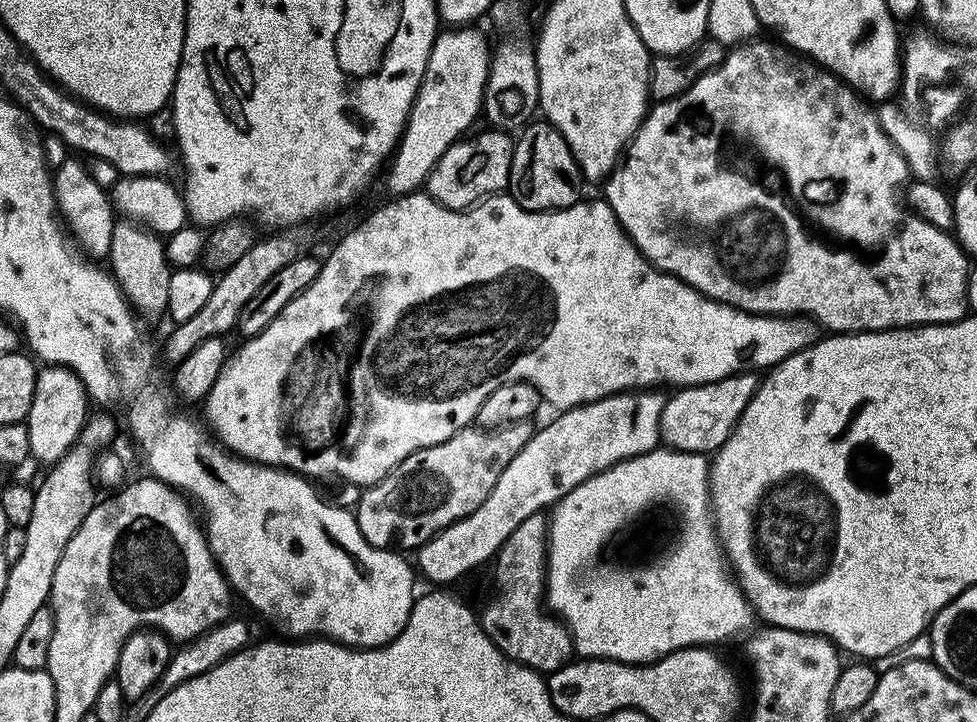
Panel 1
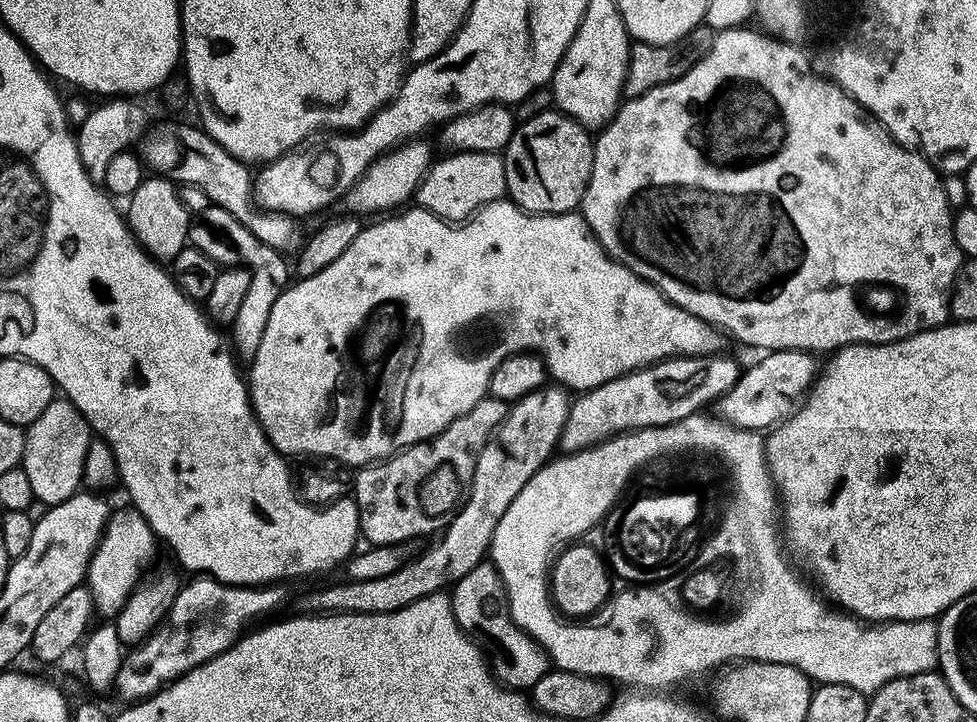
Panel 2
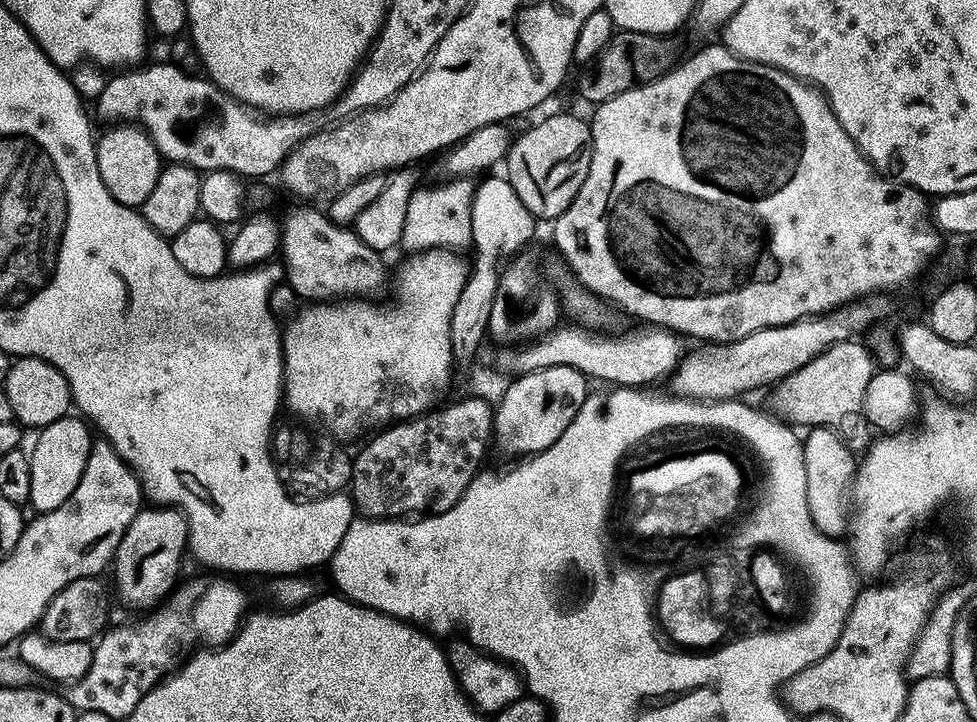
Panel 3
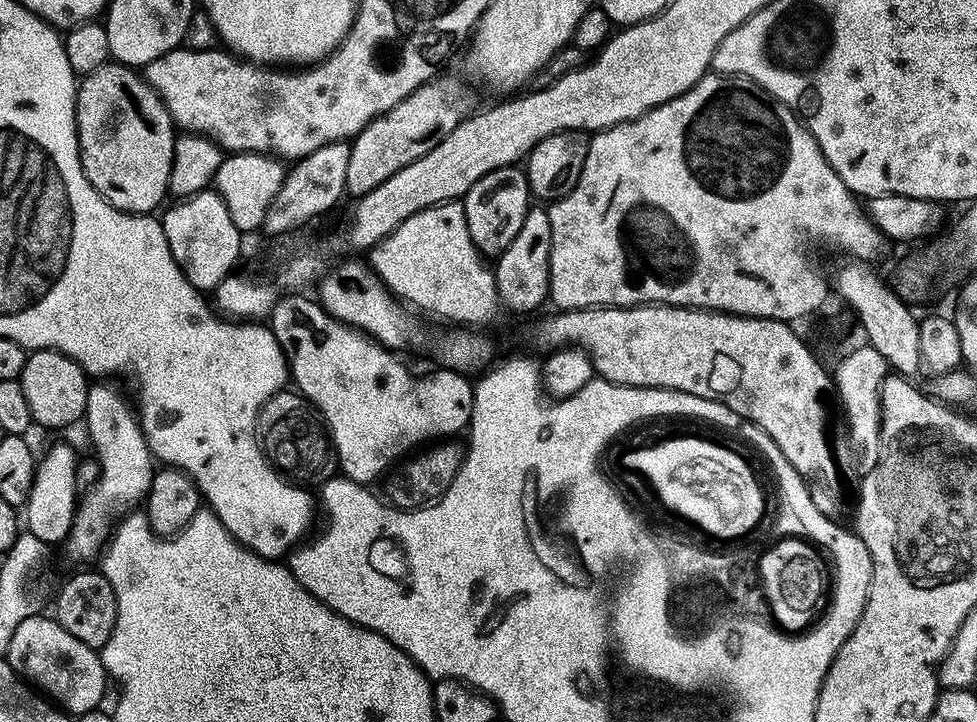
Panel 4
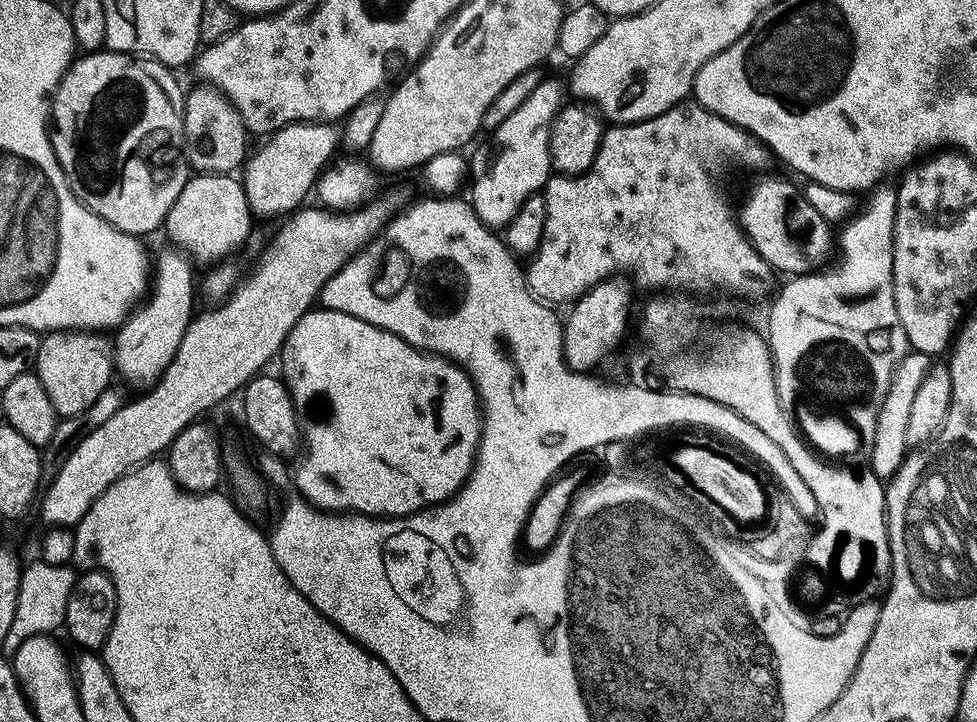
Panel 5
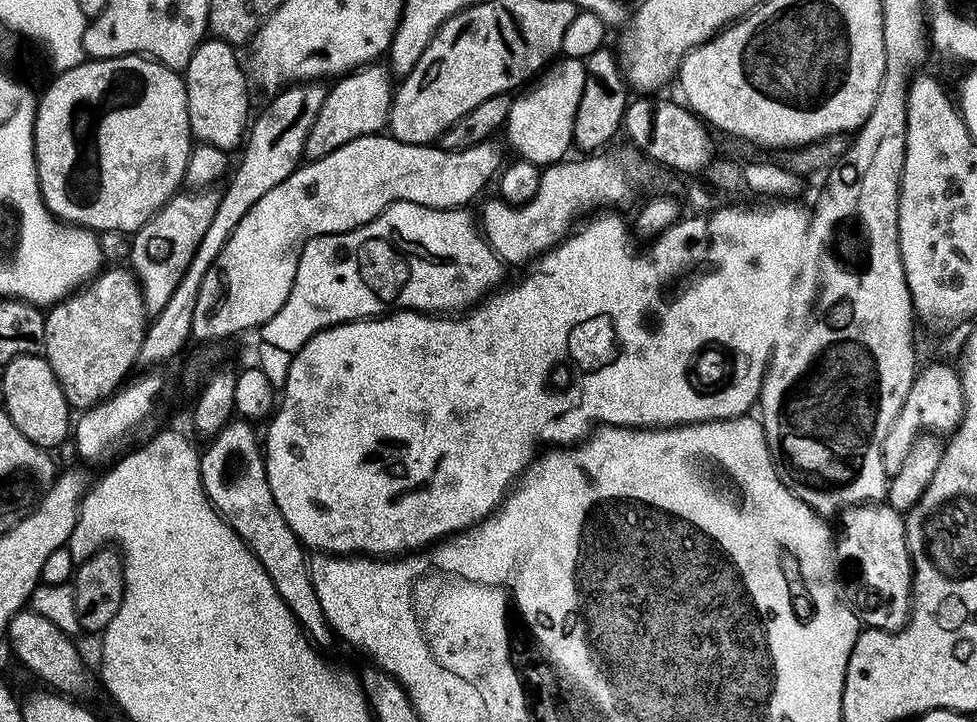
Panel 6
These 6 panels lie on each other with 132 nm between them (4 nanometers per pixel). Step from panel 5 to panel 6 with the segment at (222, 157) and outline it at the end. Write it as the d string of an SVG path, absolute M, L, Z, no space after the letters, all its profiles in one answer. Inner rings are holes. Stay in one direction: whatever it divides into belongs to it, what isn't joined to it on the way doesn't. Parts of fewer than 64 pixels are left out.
M206 38L194 50L182 75L186 86L188 121L199 143L225 150L239 149L250 127L248 84L245 65L236 57L237 49L225 40Z

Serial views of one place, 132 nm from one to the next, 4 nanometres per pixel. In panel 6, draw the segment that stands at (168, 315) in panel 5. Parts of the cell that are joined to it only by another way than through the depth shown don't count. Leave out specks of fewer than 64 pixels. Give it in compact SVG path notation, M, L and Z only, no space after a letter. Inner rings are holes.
M184 190L162 205L131 237L131 271L140 281L140 293L149 313L157 314L174 294L186 274L207 227L218 210L221 193L216 190Z

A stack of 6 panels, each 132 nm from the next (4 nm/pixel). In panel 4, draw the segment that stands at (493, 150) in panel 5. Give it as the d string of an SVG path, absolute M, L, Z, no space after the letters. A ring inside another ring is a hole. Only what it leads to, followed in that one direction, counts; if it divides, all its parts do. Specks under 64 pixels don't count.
M513 165L491 171L470 188L463 197L462 203L471 241L474 242L481 255L496 258L504 252L506 246L514 240L514 235L518 234L522 222L525 221L531 198L527 173L521 167Z

